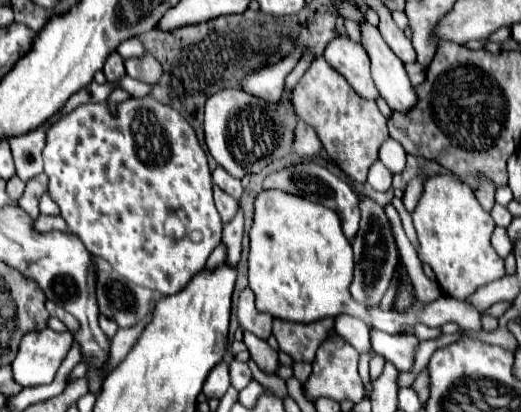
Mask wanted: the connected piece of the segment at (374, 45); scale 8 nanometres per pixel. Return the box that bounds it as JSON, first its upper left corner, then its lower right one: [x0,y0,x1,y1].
[359,17,415,111]

